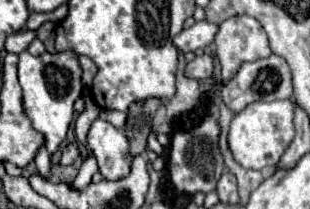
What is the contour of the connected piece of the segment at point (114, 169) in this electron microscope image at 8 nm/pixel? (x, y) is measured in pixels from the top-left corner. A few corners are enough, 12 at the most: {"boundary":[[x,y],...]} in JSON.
{"boundary":[[95,119],[87,143],[103,179],[127,177],[133,157],[123,131]]}

